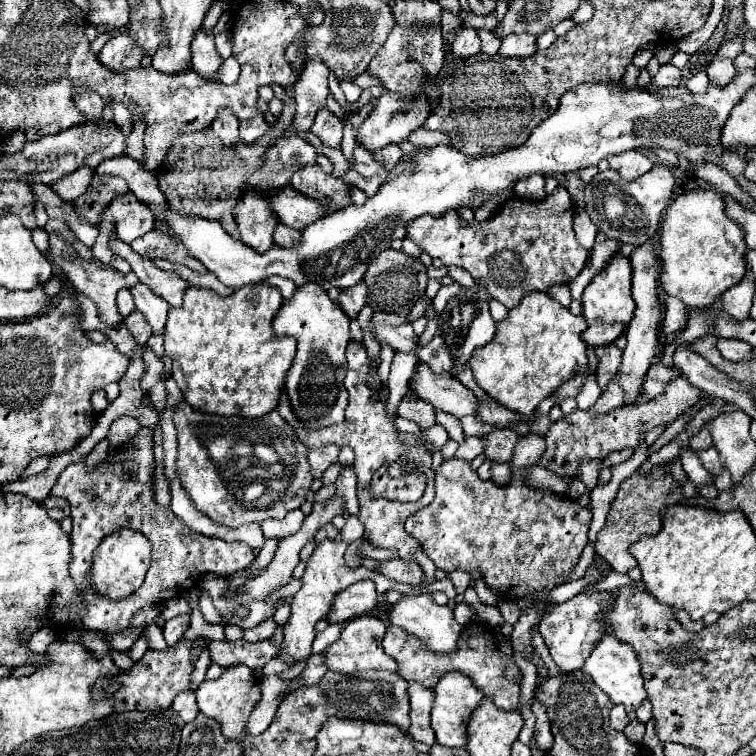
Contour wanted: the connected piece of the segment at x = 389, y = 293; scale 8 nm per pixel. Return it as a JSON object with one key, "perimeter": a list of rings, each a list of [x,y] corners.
{"perimeter":[[[385,249],[379,257],[371,261],[363,281],[367,283],[367,305],[373,307],[373,311],[407,315],[411,307],[417,303],[417,299],[425,293],[429,279],[425,273],[425,265],[419,259],[413,259],[403,251]]]}

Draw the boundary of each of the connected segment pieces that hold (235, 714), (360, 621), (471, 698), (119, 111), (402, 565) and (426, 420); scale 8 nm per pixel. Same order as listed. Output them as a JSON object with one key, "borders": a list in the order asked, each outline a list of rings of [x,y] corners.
{"borders":[[[[235,665],[235,667],[225,667],[221,677],[215,681],[205,679],[201,683],[201,687],[195,691],[195,695],[197,695],[199,711],[205,713],[207,717],[217,719],[221,723],[223,735],[227,739],[235,739],[235,737],[243,737],[245,721],[249,719],[253,707],[257,705],[261,691],[259,691],[259,679],[255,677],[255,673],[249,667]]],[[[361,615],[351,621],[347,621],[341,627],[341,635],[335,643],[331,643],[323,655],[325,655],[325,665],[329,671],[339,671],[339,673],[355,673],[355,671],[365,671],[365,669],[387,669],[391,673],[397,671],[395,659],[385,655],[381,641],[385,635],[385,623],[377,617],[371,615]]],[[[459,673],[443,675],[443,679],[439,679],[433,691],[435,691],[435,703],[431,711],[431,727],[437,735],[437,743],[447,747],[465,747],[469,717],[479,707],[483,693],[473,685],[473,681],[467,675],[459,675]]],[[[113,101],[111,103],[111,109],[115,111],[115,125],[125,133],[125,135],[129,135],[131,133],[131,129],[133,129],[133,115],[131,115],[131,111],[123,105],[123,103],[119,103],[119,101]]],[[[403,559],[385,561],[385,563],[381,563],[381,567],[377,571],[383,573],[385,577],[395,579],[397,583],[407,583],[411,587],[419,587],[425,581],[423,569],[417,563],[407,563]]],[[[407,391],[407,397],[399,403],[397,407],[397,415],[401,415],[403,419],[415,421],[421,429],[429,429],[435,425],[435,407],[431,407],[431,403],[425,403],[423,399],[419,399],[419,395],[415,395],[415,391]]]]}

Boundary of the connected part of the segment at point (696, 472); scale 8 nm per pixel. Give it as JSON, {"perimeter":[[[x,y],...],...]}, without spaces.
{"perimeter":[[[683,447],[679,451],[679,459],[683,463],[683,469],[687,473],[687,477],[695,483],[695,485],[703,485],[703,483],[713,483],[713,477],[703,469],[697,453],[691,447]]]}

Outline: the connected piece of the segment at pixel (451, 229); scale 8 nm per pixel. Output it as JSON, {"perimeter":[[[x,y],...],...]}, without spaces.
{"perimeter":[[[559,185],[551,195],[543,197],[541,201],[527,201],[527,199],[509,199],[501,209],[487,221],[473,221],[469,225],[461,225],[457,211],[447,211],[447,215],[433,217],[423,215],[407,225],[407,237],[421,247],[421,251],[429,253],[431,257],[441,259],[447,267],[459,265],[471,273],[477,281],[485,281],[487,293],[503,303],[507,309],[513,309],[527,293],[541,291],[547,293],[553,285],[569,285],[579,271],[585,267],[589,251],[577,241],[573,231],[573,201],[563,185]]]}

